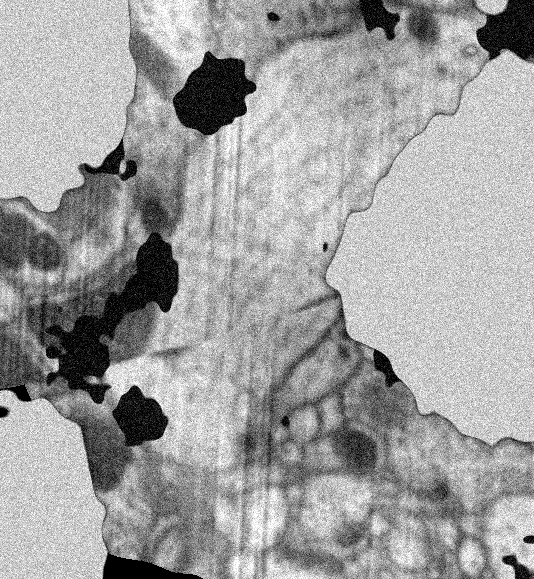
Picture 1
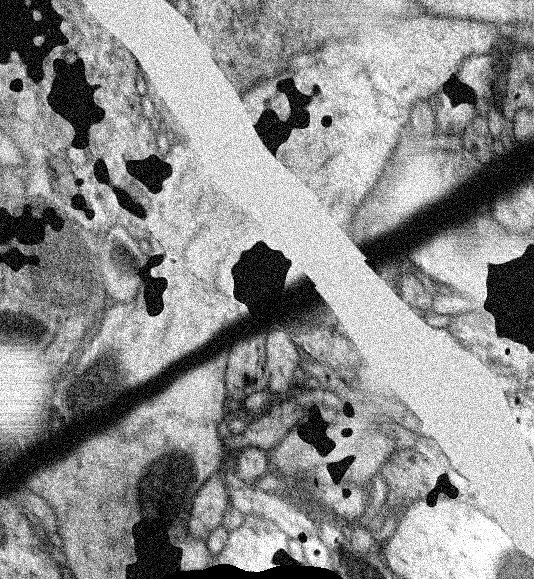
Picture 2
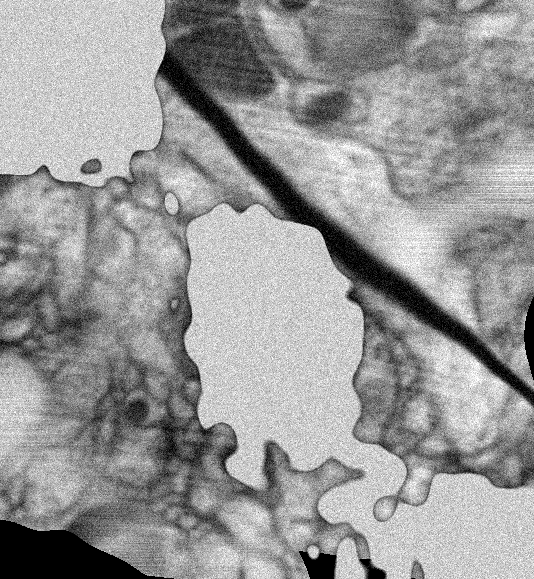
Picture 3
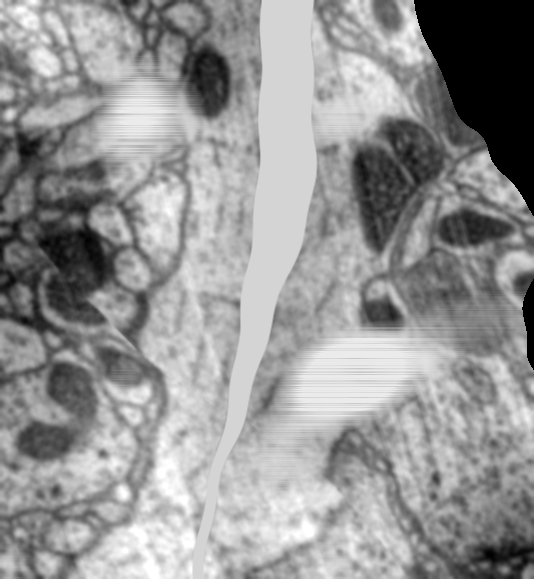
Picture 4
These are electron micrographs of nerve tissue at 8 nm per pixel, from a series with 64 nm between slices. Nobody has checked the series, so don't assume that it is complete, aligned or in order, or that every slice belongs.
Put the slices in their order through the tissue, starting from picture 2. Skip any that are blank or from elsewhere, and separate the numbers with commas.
2, 4, 3, 1

